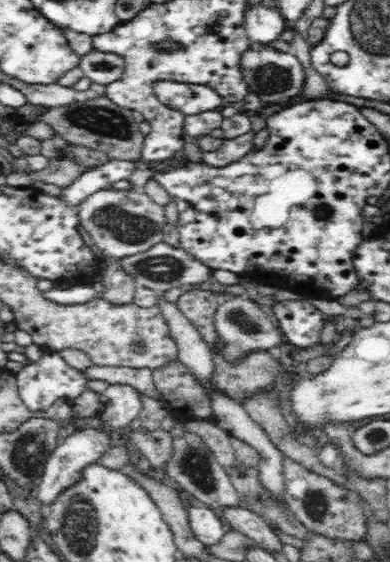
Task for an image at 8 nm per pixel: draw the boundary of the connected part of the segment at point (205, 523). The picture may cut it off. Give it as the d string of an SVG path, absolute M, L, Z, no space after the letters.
M191 505L188 518L191 531L206 546L216 544L227 533L227 528L220 522L217 514L205 505Z

